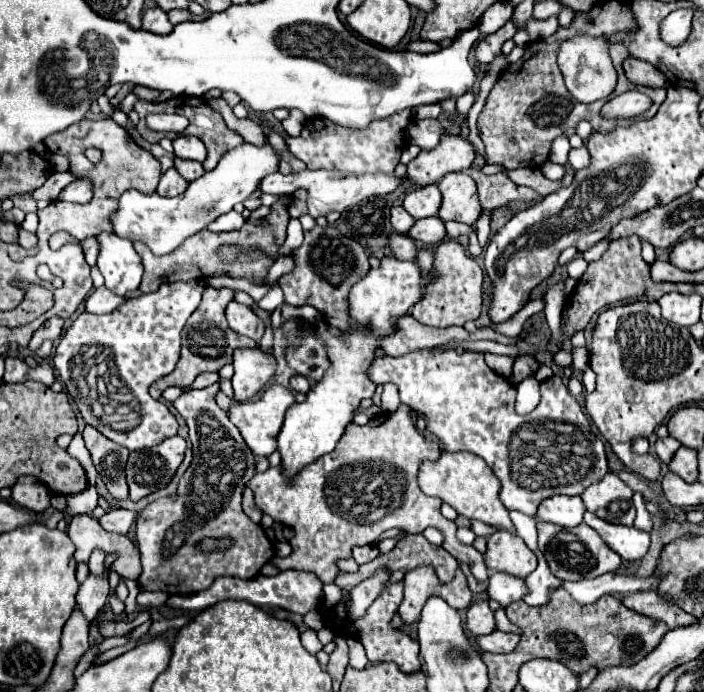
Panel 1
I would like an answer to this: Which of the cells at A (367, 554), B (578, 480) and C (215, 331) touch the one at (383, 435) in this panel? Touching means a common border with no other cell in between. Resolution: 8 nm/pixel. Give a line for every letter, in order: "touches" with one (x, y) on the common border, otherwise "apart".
A: touches (360, 546)
B: touches (439, 443)
C: apart

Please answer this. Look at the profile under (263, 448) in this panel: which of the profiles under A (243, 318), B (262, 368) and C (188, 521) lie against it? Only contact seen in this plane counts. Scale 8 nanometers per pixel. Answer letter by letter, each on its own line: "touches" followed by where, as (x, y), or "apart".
A: apart
B: touches (249, 400)
C: touches (241, 435)

